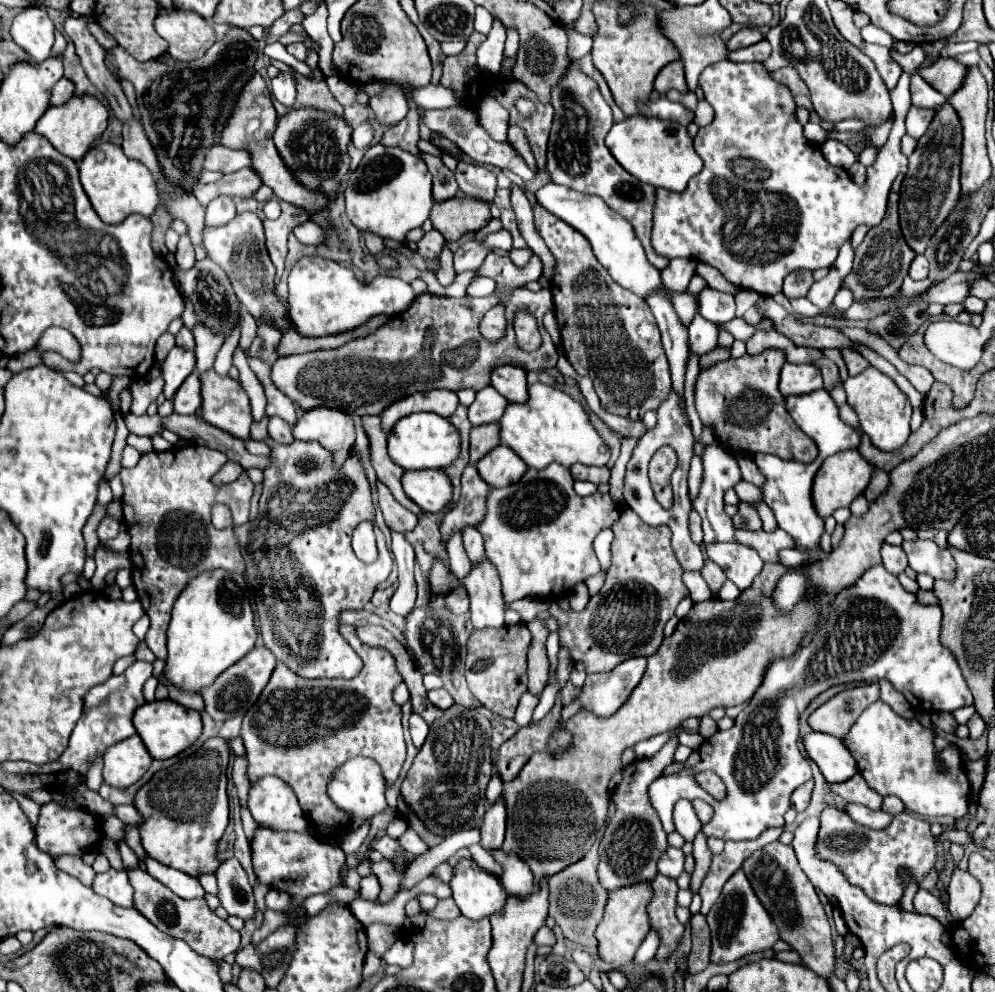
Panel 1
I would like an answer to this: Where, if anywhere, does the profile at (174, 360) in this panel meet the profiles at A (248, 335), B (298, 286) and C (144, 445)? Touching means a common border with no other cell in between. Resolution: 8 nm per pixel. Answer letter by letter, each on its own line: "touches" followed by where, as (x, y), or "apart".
A: apart
B: apart
C: apart

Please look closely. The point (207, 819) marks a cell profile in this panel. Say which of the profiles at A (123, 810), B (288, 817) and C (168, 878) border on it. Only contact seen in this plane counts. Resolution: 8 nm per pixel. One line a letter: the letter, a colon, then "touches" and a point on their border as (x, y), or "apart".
A: touches (138, 814)
B: apart
C: touches (171, 867)

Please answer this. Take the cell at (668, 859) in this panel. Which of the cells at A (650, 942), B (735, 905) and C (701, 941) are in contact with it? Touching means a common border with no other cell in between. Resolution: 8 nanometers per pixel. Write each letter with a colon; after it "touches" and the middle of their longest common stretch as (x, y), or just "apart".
A: apart
B: apart
C: apart

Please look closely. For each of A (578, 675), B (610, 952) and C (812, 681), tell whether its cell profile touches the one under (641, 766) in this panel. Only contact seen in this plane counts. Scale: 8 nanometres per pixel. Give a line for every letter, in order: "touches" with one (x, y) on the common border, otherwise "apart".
A: apart
B: touches (630, 884)
C: touches (653, 807)

